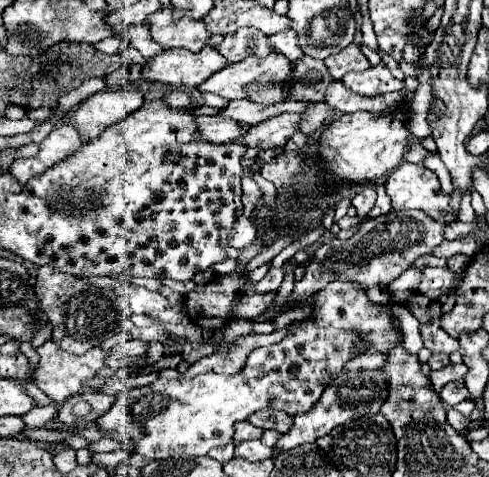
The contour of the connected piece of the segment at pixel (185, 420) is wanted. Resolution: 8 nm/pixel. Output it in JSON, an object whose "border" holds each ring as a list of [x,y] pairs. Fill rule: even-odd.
{"border":[[[332,281],[326,289],[318,291],[316,295],[316,307],[312,317],[306,321],[300,321],[298,329],[284,337],[280,343],[270,347],[260,347],[250,353],[246,367],[236,375],[220,375],[220,373],[204,373],[196,375],[194,379],[156,379],[150,385],[130,389],[126,393],[120,393],[114,401],[114,405],[96,419],[96,425],[104,433],[114,433],[116,441],[120,445],[128,445],[130,441],[136,443],[134,451],[142,455],[144,459],[188,459],[188,457],[202,457],[214,447],[224,447],[234,437],[234,425],[238,421],[246,421],[254,411],[260,409],[278,409],[288,415],[300,415],[310,411],[318,399],[320,393],[334,373],[338,373],[346,361],[350,361],[354,355],[354,347],[360,345],[362,353],[384,353],[398,341],[398,333],[394,327],[398,327],[398,319],[382,305],[374,305],[368,301],[366,293],[356,289],[354,283],[344,281]],[[352,329],[358,329],[362,337],[352,333]],[[364,339],[372,343],[372,347],[366,347]]]}

